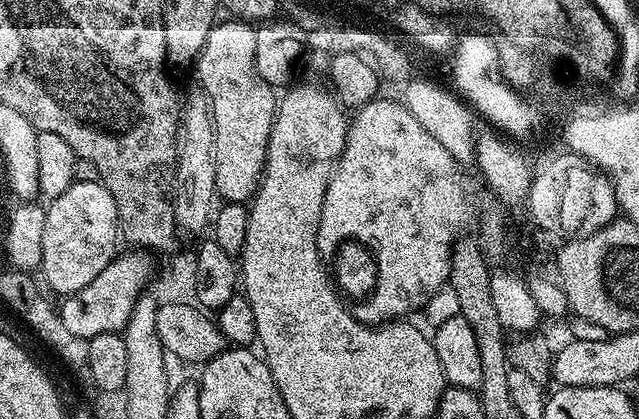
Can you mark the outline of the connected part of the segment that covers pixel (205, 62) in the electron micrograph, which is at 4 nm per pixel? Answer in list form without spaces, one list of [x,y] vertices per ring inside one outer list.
[[[235,17],[229,18],[227,20],[229,23],[223,23],[223,21],[217,22],[211,29],[210,33],[206,37],[206,45],[202,45],[202,49],[200,50],[200,54],[196,56],[194,60],[194,68],[196,67],[196,71],[200,74],[200,83],[202,86],[203,94],[207,95],[211,104],[212,104],[212,120],[214,121],[214,129],[216,130],[216,189],[221,200],[227,201],[229,203],[243,203],[247,204],[249,200],[251,200],[252,196],[256,194],[257,187],[260,186],[260,177],[264,173],[264,158],[266,157],[266,153],[268,152],[268,142],[270,141],[270,133],[272,132],[272,122],[276,120],[276,108],[278,106],[278,95],[275,95],[273,84],[267,83],[263,79],[263,77],[258,73],[258,69],[256,68],[256,50],[254,49],[254,37],[256,36],[256,27],[253,26],[251,22],[241,21]]]

